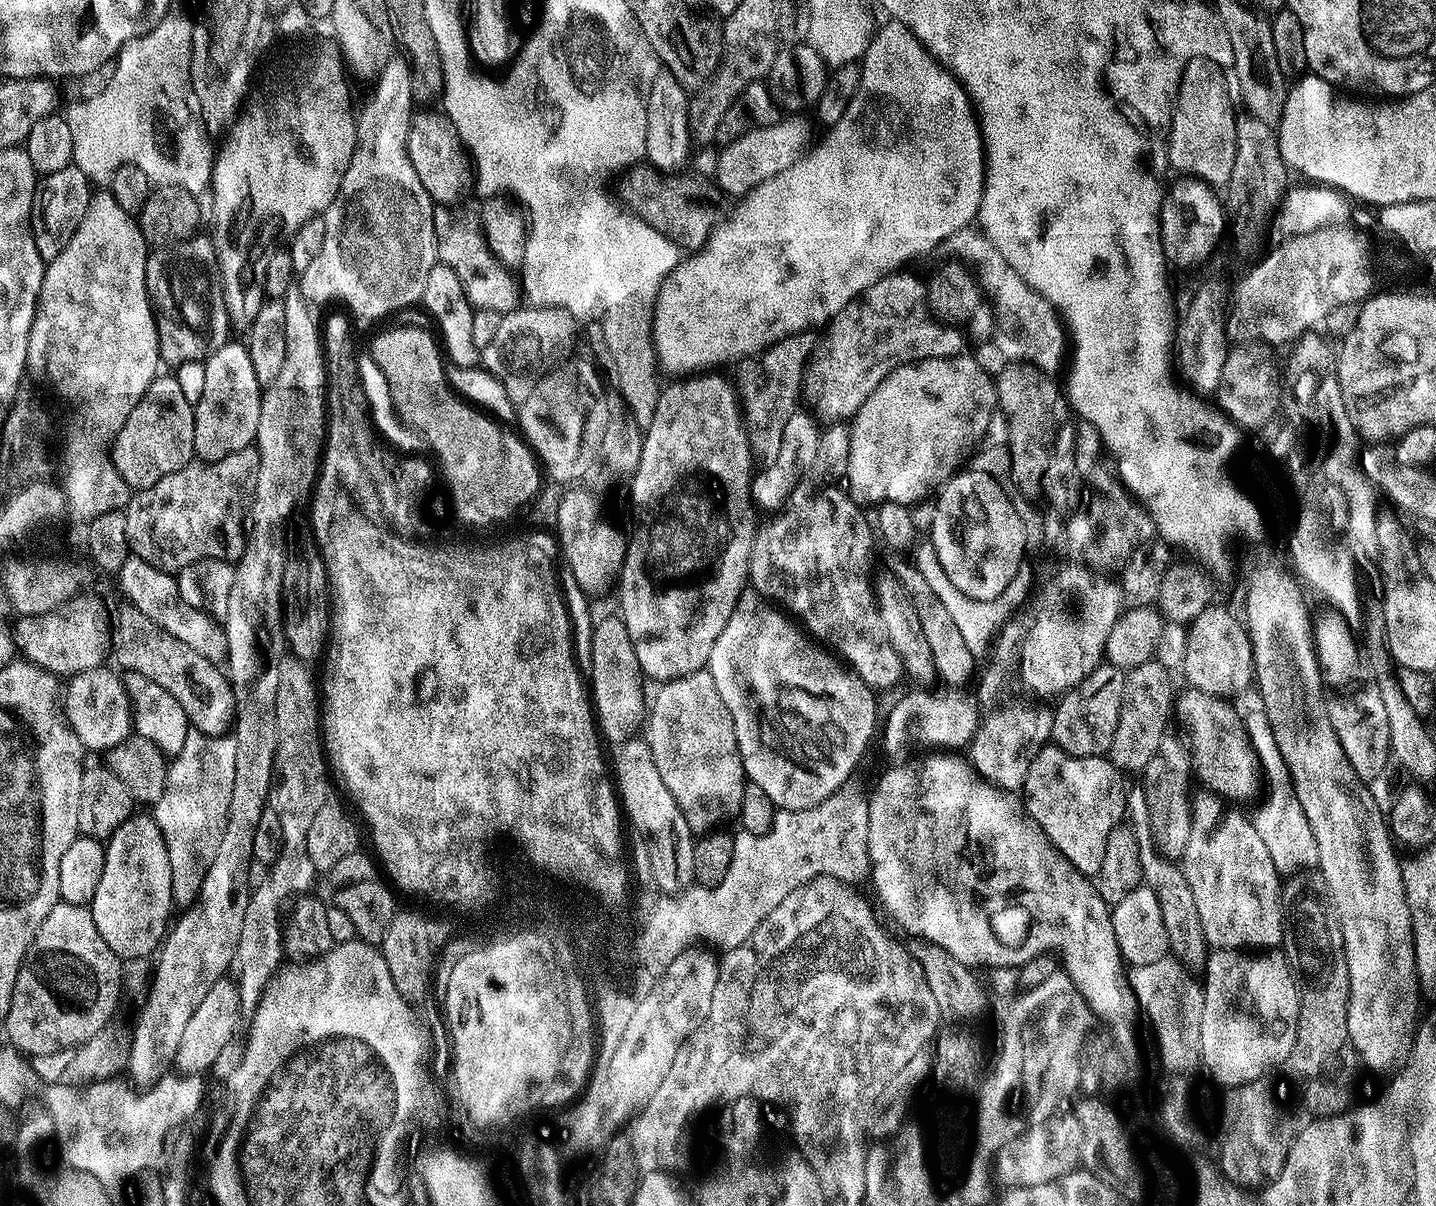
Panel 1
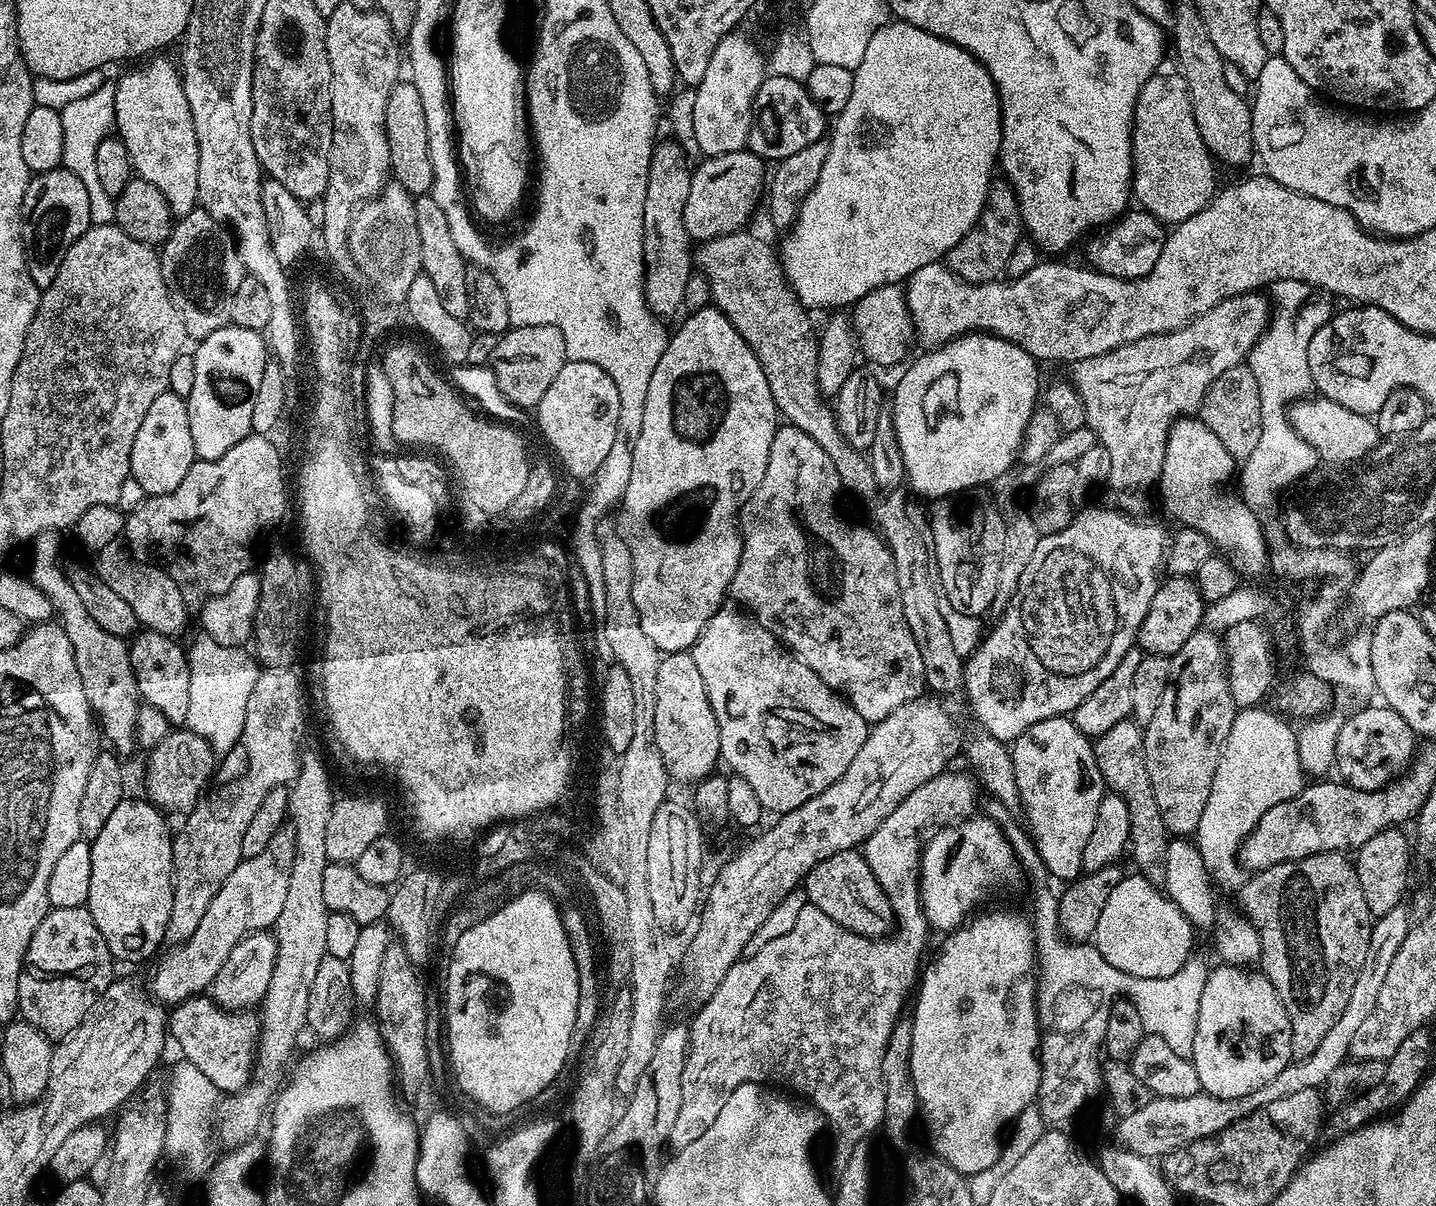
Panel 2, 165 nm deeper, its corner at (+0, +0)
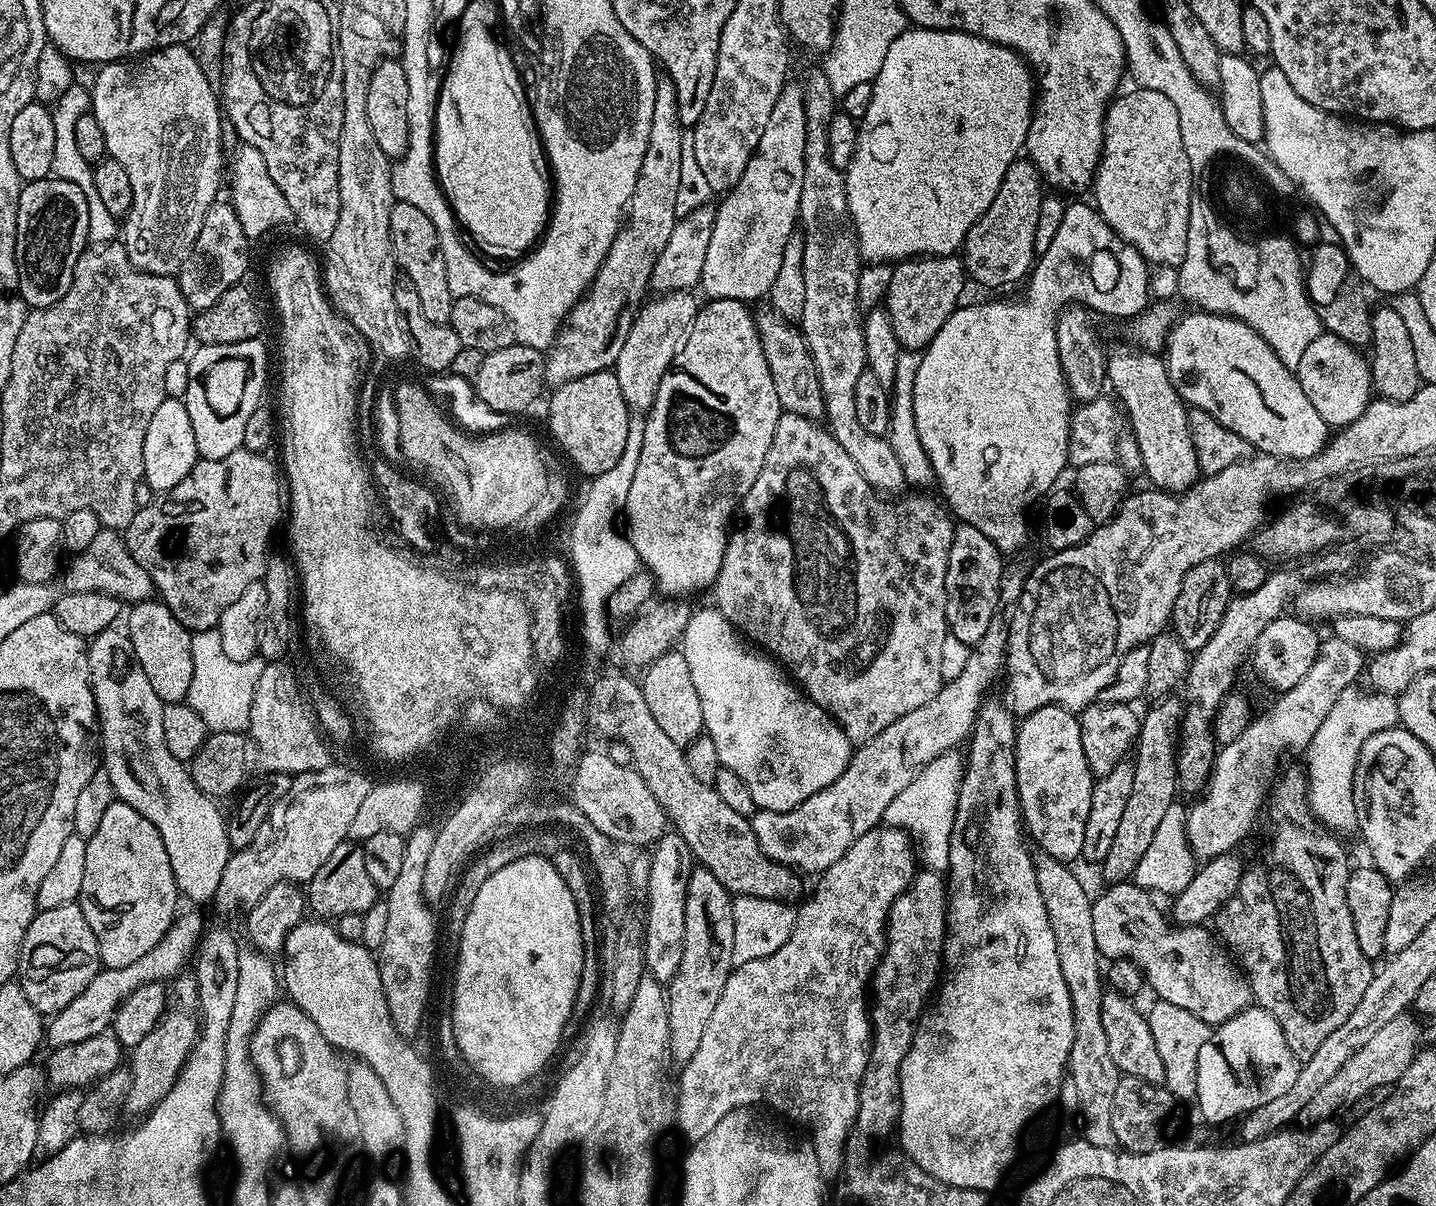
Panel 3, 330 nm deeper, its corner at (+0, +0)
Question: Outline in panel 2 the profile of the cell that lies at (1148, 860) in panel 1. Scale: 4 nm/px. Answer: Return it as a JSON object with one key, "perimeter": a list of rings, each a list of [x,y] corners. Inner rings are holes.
{"perimeter":[[[1126,719],[1112,726],[1106,734],[1097,737],[1093,743],[1095,762],[1105,782],[1105,787],[1126,802],[1130,815],[1128,835],[1128,856],[1138,866],[1139,875],[1152,884],[1160,886],[1165,878],[1165,854],[1170,843],[1170,833],[1162,821],[1157,798],[1146,769],[1145,740],[1143,729],[1132,719]]]}

